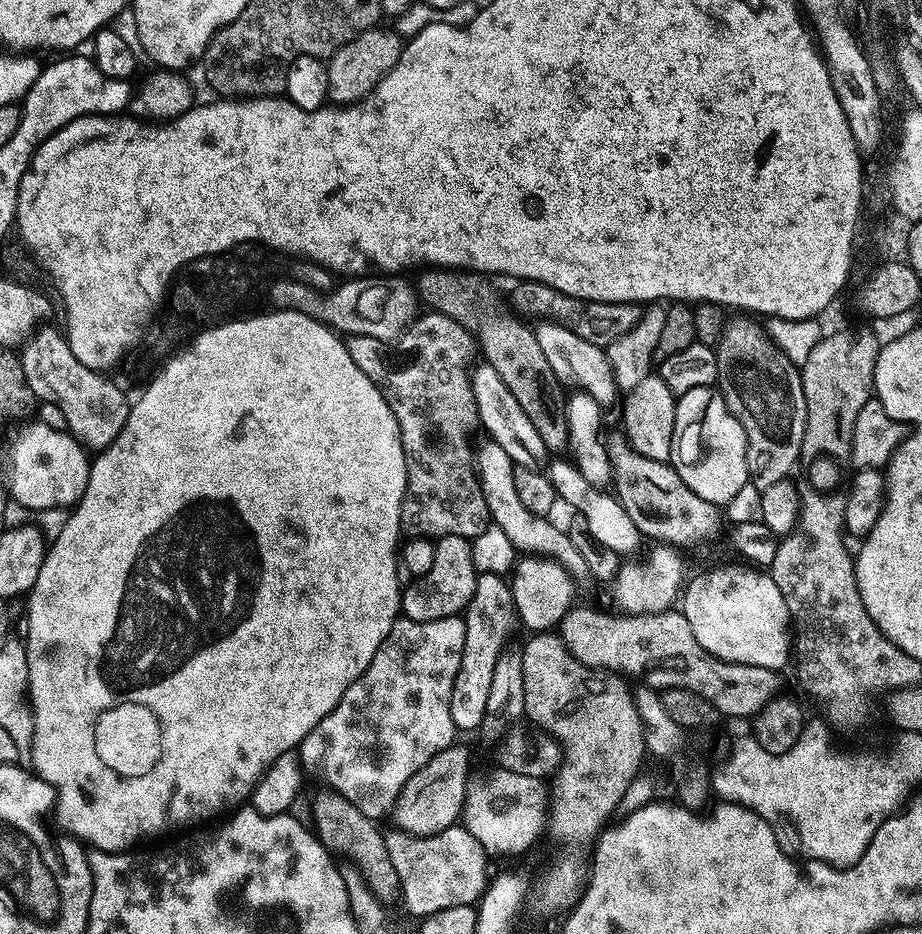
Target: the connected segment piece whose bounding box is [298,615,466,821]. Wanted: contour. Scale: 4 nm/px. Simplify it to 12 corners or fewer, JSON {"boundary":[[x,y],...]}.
{"boundary":[[463,615],[398,618],[298,749],[374,821],[458,729]]}

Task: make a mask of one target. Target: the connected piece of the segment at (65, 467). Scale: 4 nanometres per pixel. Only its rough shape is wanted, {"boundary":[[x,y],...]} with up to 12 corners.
{"boundary":[[29,423],[12,444],[11,499],[71,509],[90,456],[71,431]]}

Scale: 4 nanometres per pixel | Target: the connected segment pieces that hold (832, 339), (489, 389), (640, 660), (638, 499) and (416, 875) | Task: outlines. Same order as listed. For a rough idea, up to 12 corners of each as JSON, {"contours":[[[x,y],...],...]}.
{"contours":[[[830,331],[800,368],[800,460],[816,492],[850,480],[854,422],[882,347]],[[487,362],[472,389],[480,424],[515,465],[543,469],[542,434]],[[573,606],[560,641],[587,668],[694,690],[721,717],[777,699],[777,669],[726,662],[683,611]],[[607,437],[614,495],[641,537],[692,548],[722,512],[667,460]],[[462,826],[385,837],[417,918],[475,905],[489,853]]]}

